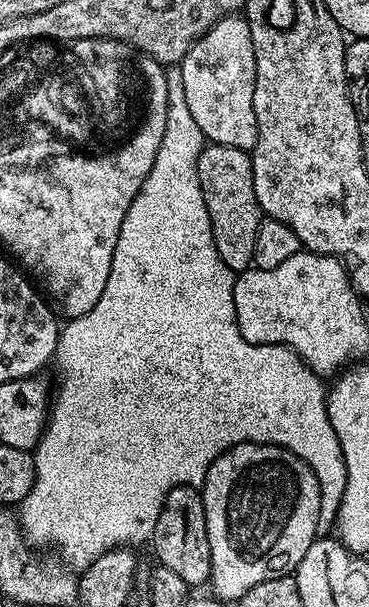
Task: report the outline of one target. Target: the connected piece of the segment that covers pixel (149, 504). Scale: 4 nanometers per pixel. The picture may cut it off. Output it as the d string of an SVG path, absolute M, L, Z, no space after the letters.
M171 67L166 73L166 81L168 114L164 122L164 139L160 142L160 150L156 150L156 162L152 162L148 178L144 178L144 186L140 186L132 206L128 206L128 214L124 214L120 236L116 238L116 250L112 254L112 266L108 270L108 282L104 282L104 294L100 294L100 302L96 302L96 306L92 306L88 314L67 319L58 333L58 345L52 361L53 367L58 367L58 393L53 393L46 428L38 439L38 447L32 452L36 482L32 482L32 490L28 490L28 494L16 508L18 523L22 525L22 535L27 541L34 546L51 544L58 548L57 555L71 570L88 567L96 562L96 558L100 558L100 554L113 548L139 546L145 540L147 543L154 535L156 518L160 518L164 498L168 498L170 491L175 486L185 484L190 488L201 489L212 462L216 462L216 458L223 456L235 444L275 444L296 454L296 458L300 458L313 470L320 486L319 537L329 537L335 531L340 502L348 486L348 466L344 464L344 450L340 450L340 438L336 438L336 430L332 428L332 422L328 418L328 388L323 377L314 373L288 346L269 342L253 344L242 337L243 329L237 326L236 309L233 305L236 274L228 266L224 266L224 258L220 258L216 250L212 238L212 222L208 218L208 206L204 206L204 194L200 190L198 159L204 147L204 137L200 126L196 126L196 118L192 118L188 111L188 102L184 102L181 67Z

